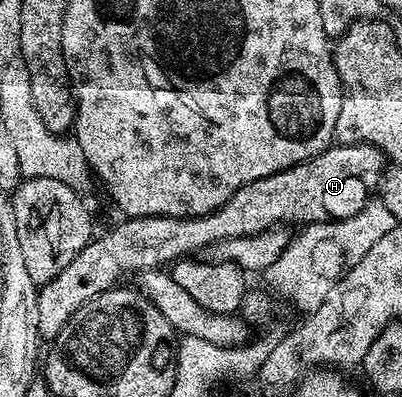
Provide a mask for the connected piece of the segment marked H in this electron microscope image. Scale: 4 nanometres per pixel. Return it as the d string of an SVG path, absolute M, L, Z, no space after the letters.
M367 143L331 145L327 151L321 151L308 161L236 189L224 206L207 215L195 219L127 218L122 221L126 223L116 224L107 235L91 238L90 244L67 267L60 269L52 281L38 287L38 334L43 340L53 341L84 304L110 290L121 280L118 278L129 271L162 269L193 256L193 251L213 248L215 243L225 239L272 231L286 225L282 223L307 225L352 217L360 213L379 190L383 172L384 156L380 149Z

